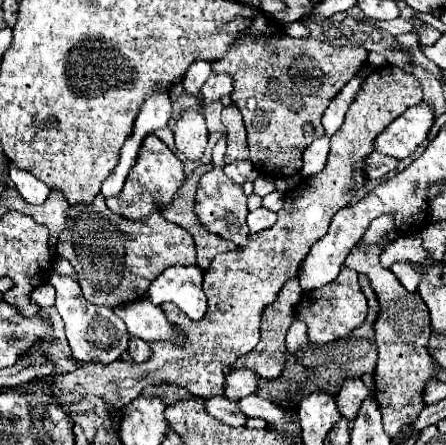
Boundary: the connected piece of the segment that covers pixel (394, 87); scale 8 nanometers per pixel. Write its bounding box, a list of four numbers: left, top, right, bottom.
[22,66,422,408]

